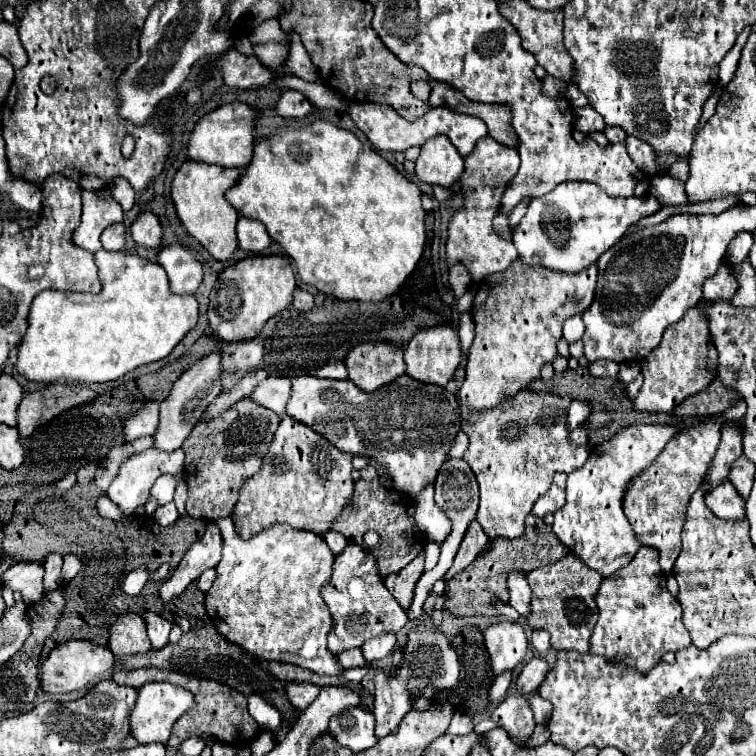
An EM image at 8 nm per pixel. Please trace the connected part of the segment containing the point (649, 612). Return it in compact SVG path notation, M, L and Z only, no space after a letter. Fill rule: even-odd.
M652 546L640 548L630 566L602 582L596 604L600 608L600 618L590 638L590 654L604 656L612 664L648 674L662 660L664 652L690 646L690 634L682 624L682 608L666 588L666 576Z

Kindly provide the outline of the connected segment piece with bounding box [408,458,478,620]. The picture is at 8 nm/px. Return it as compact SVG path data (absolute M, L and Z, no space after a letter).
M448 458L444 462L444 466L438 470L438 476L436 476L436 484L434 484L434 498L436 498L436 506L440 506L440 510L444 510L444 514L448 514L448 518L452 520L452 532L448 534L448 538L442 542L442 552L440 552L440 560L436 564L436 568L432 572L426 572L422 574L422 578L418 580L416 584L416 594L414 594L414 602L412 606L408 608L408 616L410 620L418 620L420 614L422 614L422 606L424 606L424 600L428 596L428 590L430 586L442 578L452 562L454 562L454 556L456 556L456 550L464 538L464 532L468 528L468 524L476 518L476 510L478 510L478 482L474 478L474 472L470 470L470 466L464 462L464 460L456 460L456 458Z

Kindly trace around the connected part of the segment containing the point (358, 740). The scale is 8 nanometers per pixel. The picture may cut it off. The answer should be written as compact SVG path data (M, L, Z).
M348 708L342 714L336 714L332 718L330 732L342 746L350 748L354 754L378 742L374 734L374 714L370 710Z

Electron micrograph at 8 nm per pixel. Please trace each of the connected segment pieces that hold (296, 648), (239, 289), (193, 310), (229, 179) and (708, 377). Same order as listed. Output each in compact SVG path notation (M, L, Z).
M229 517L210 521L220 528L224 539L222 560L216 566L218 580L206 592L206 612L220 634L260 660L296 664L322 676L342 676L344 668L326 648L326 634L332 628L332 618L326 602L322 600L322 586L332 576L334 554L324 538L310 534L308 530L294 530L288 524L276 524L262 530L252 540L242 540L234 533L234 525Z
M256 254L242 258L220 272L210 292L210 306L208 306L210 328L218 334L220 340L226 342L256 338L268 318L272 318L274 314L292 304L294 288L296 278L290 268L290 262L284 256Z
M94 252L102 290L98 294L70 294L58 290L42 290L36 294L28 314L28 330L18 344L18 374L28 382L108 382L126 372L156 362L172 352L172 348L194 328L198 320L198 302L192 294L176 296L168 290L168 278L160 264L142 260L126 252Z
M184 162L172 180L170 196L182 226L220 262L232 258L232 252L238 248L236 240L238 212L224 200L224 190L228 190L238 176L240 176L238 168L222 168L206 162Z
M692 306L684 318L664 330L662 342L642 362L644 384L634 398L636 410L644 412L672 412L684 398L704 390L714 378L718 368L718 350L708 332L708 320Z

